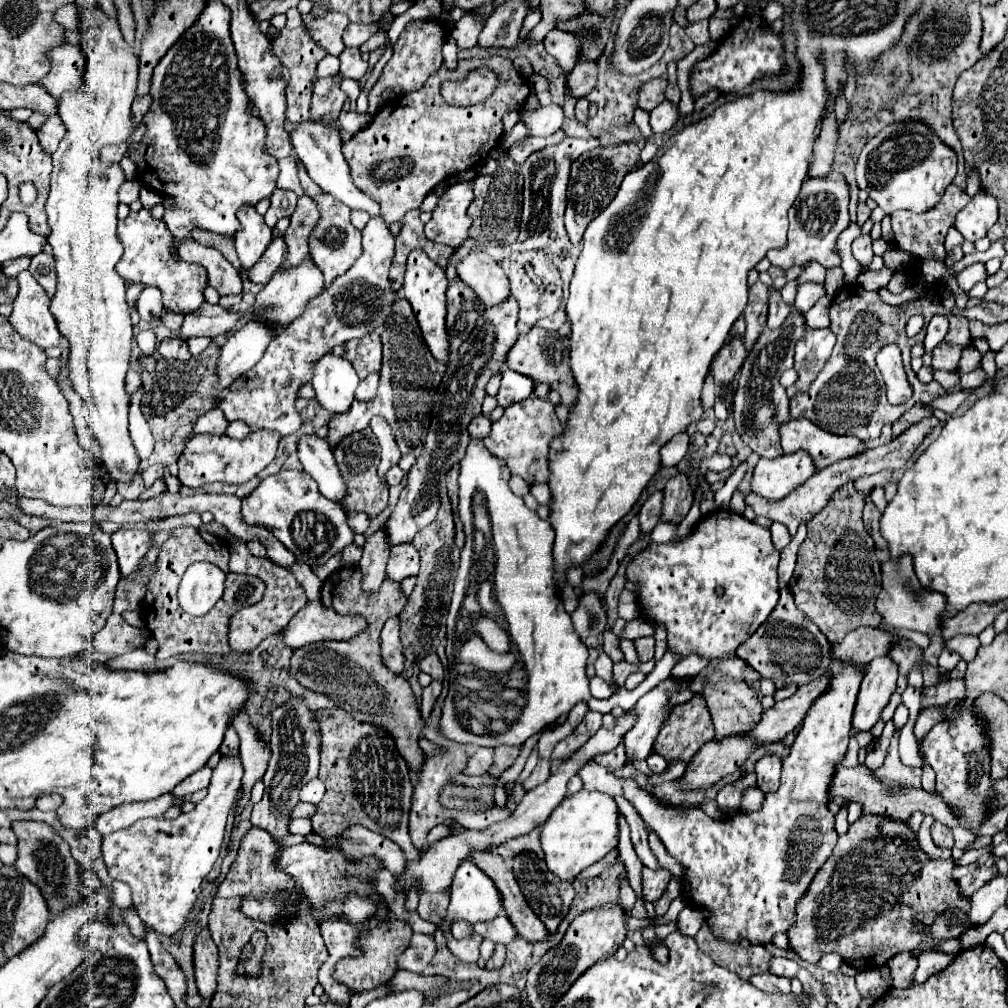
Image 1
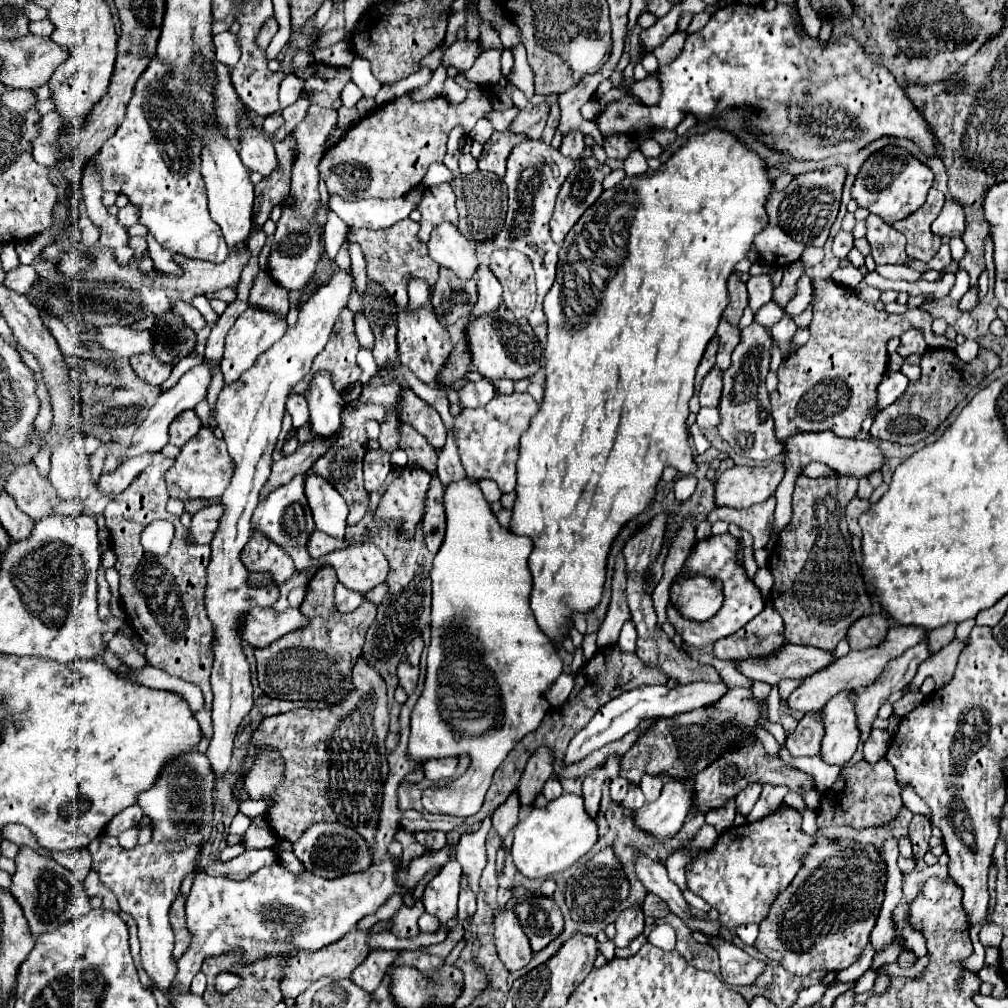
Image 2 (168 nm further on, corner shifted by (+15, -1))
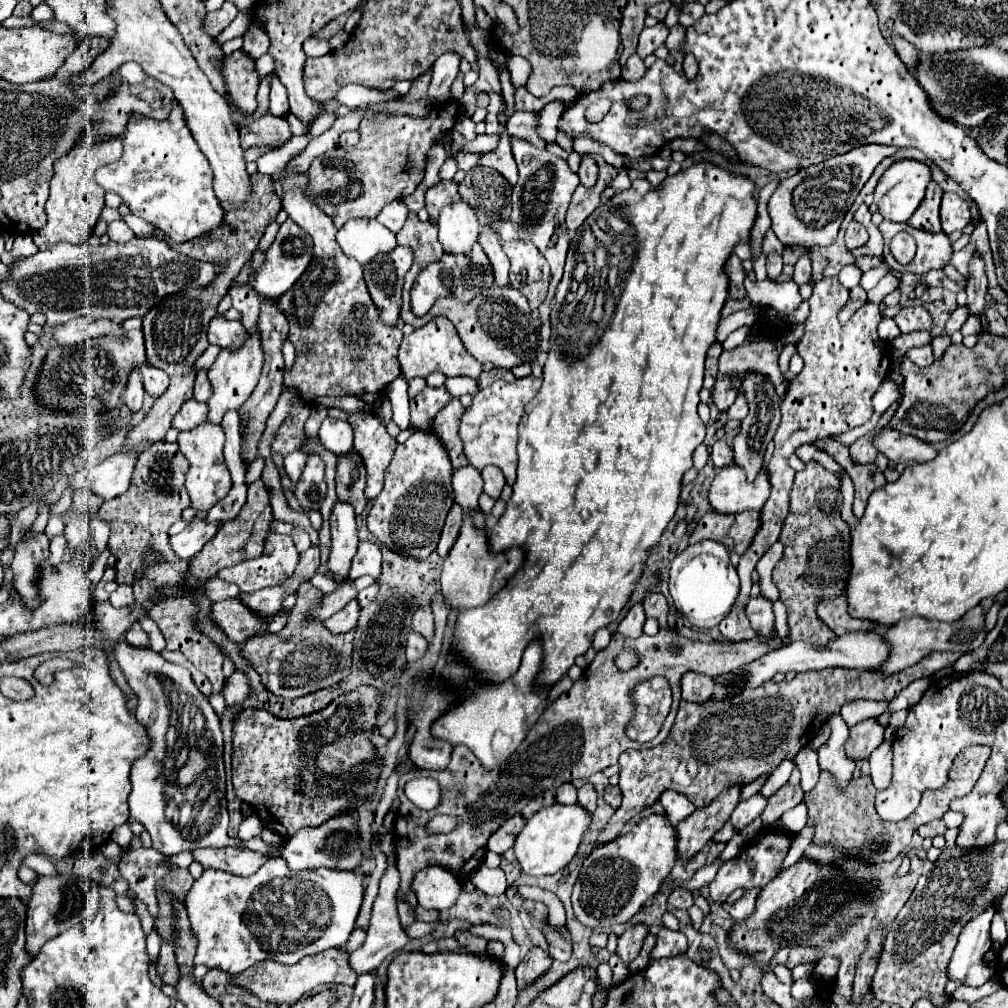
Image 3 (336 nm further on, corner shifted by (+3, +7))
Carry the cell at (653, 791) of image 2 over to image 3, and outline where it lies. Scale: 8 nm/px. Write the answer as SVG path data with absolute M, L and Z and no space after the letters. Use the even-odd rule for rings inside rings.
M665 791L661 795L661 805L669 821L673 821L673 827L677 827L681 821L685 821L685 817L689 817L689 813L695 811L695 805L675 791Z

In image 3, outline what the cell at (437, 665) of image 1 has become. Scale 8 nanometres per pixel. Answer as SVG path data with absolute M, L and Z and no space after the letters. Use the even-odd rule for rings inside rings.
M423 605L423 607L413 611L411 627L417 633L421 633L427 641L431 641L431 637L433 637L433 613L431 613L431 605Z

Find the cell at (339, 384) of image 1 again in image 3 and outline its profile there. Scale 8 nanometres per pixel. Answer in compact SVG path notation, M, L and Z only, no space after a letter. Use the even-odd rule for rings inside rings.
M325 419L319 429L319 439L325 449L337 457L349 455L353 451L353 429L343 419Z

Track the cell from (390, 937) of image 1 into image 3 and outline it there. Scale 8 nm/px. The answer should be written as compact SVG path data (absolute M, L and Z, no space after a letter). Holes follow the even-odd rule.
M329 949L323 953L315 953L315 955L307 955L303 957L297 965L281 965L277 961L261 961L249 969L245 969L245 973L233 975L231 981L233 985L239 985L243 989L247 989L249 993L253 993L257 999L265 1001L265 1003L275 1003L275 1005L293 1005L295 1001L301 999L301 995L327 985L327 983L343 983L343 985L355 985L355 973L349 969L349 963L345 959L345 953L339 953L337 949Z

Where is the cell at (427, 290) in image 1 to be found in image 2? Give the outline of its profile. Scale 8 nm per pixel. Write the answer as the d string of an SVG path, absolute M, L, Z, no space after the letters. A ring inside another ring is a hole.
M403 307L399 311L397 323L399 323L397 341L399 341L401 365L409 367L423 383L433 383L441 365L447 361L447 357L453 349L453 343L449 339L449 331L437 321L433 309L425 309L425 307L419 307L413 311L409 307Z

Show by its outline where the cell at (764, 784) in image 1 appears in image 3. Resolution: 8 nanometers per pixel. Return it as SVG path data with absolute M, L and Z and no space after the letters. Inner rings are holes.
M759 793L747 801L741 801L731 815L731 823L735 825L735 831L745 829L753 819L757 819L761 815L761 811L765 809L765 805L767 805L767 799Z

